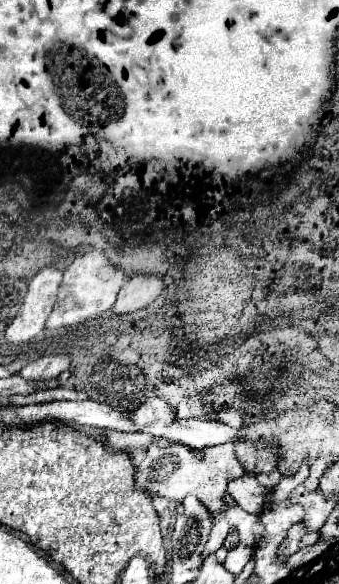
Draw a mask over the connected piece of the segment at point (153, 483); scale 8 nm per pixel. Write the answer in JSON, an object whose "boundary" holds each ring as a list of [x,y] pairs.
{"boundary":[[[236,438],[235,441],[209,447],[207,451],[191,449],[185,445],[169,445],[169,447],[151,445],[149,455],[137,467],[135,485],[151,495],[163,495],[169,499],[183,499],[187,493],[193,493],[215,515],[219,513],[219,509],[227,507],[223,503],[223,495],[227,491],[229,477],[239,477],[245,471],[241,461],[235,457],[235,445],[238,441]]]}

